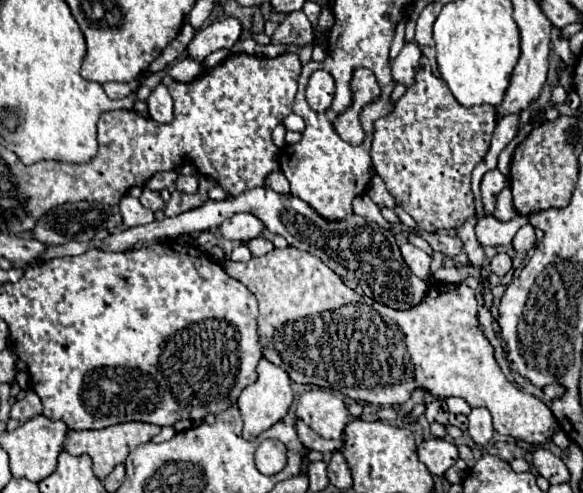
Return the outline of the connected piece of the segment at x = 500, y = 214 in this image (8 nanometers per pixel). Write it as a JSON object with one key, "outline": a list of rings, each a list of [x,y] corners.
{"outline":[[[506,184],[504,190],[498,194],[494,218],[496,218],[496,220],[502,220],[502,222],[510,222],[516,214],[518,214],[518,212],[514,210],[514,204],[512,204],[512,192],[510,192],[510,186]]]}

